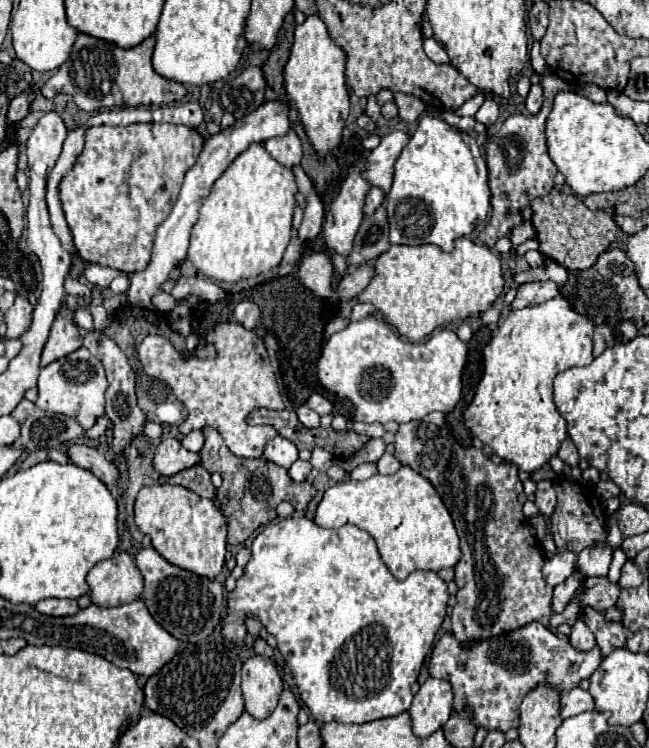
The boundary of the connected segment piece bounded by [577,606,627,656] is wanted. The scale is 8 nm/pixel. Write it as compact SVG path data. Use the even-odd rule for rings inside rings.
M581 606L577 618L583 620L587 624L587 628L595 634L601 656L607 656L615 648L625 646L625 640L627 640L625 628L617 622L607 622L601 614L597 614L597 610L591 610L591 606Z

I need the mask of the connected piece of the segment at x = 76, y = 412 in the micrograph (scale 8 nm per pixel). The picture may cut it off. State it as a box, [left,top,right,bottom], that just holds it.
[35,348,109,430]

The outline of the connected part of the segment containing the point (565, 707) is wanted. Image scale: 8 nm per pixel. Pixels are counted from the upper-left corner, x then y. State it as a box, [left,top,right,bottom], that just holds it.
[559,688,595,718]

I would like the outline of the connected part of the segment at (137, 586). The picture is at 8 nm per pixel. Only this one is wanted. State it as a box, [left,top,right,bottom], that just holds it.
[87,552,143,606]

